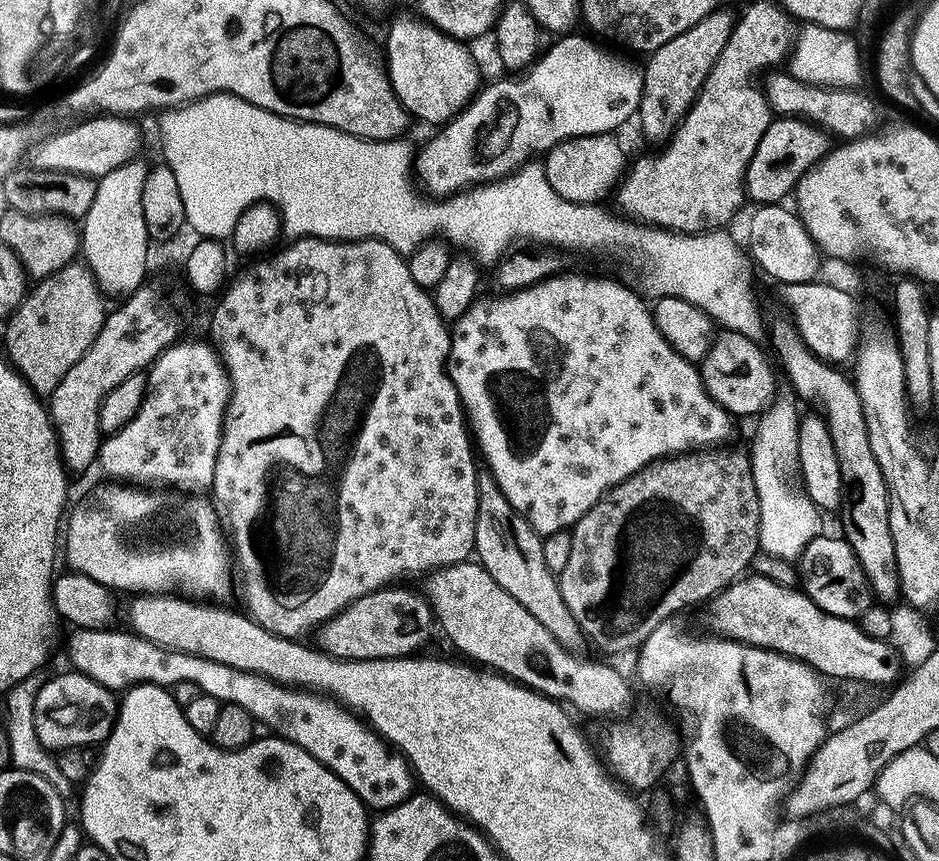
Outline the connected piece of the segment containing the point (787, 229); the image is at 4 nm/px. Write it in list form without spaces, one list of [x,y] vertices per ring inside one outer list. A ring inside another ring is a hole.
[[[779,203],[760,204],[757,208],[749,210],[748,217],[744,220],[744,240],[742,236],[742,244],[750,257],[751,263],[755,267],[757,264],[766,275],[777,276],[777,281],[810,283],[821,275],[819,274],[820,264],[822,265],[821,257],[816,255],[816,252],[810,246],[810,242],[806,242],[802,230],[798,230],[798,226],[794,226],[794,222],[788,217],[786,210]]]

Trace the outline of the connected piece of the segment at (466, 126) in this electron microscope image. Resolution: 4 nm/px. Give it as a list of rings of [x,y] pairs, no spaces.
[[[574,35],[551,43],[546,54],[533,63],[515,88],[504,88],[502,83],[489,83],[478,94],[476,109],[465,111],[446,125],[430,124],[430,146],[420,158],[418,188],[424,196],[444,196],[452,200],[464,198],[472,192],[492,188],[494,178],[512,166],[539,166],[542,155],[551,142],[572,140],[582,136],[604,136],[627,125],[636,115],[643,94],[643,69],[637,64],[590,40],[587,35]]]

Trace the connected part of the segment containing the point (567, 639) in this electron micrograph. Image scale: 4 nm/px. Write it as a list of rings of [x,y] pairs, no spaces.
[[[486,500],[478,501],[474,551],[477,561],[496,582],[503,581],[506,588],[516,590],[531,602],[539,613],[540,623],[555,637],[555,643],[568,652],[568,658],[578,664],[600,668],[626,666],[625,659],[619,653],[610,653],[595,633],[587,632],[586,623],[578,622],[568,608],[554,578],[555,573],[546,562],[543,541],[528,534],[524,526],[503,511],[491,512]]]

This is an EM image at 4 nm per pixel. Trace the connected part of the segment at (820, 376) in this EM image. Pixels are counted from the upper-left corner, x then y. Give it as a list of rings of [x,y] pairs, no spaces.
[[[775,319],[773,339],[781,349],[781,359],[790,377],[793,393],[801,400],[816,401],[830,426],[831,442],[839,460],[838,483],[842,511],[836,517],[834,536],[849,548],[856,569],[859,603],[870,612],[878,611],[893,622],[893,616],[906,604],[902,579],[896,565],[894,542],[888,526],[887,488],[868,444],[862,404],[853,381],[837,367],[811,353],[789,319]]]

